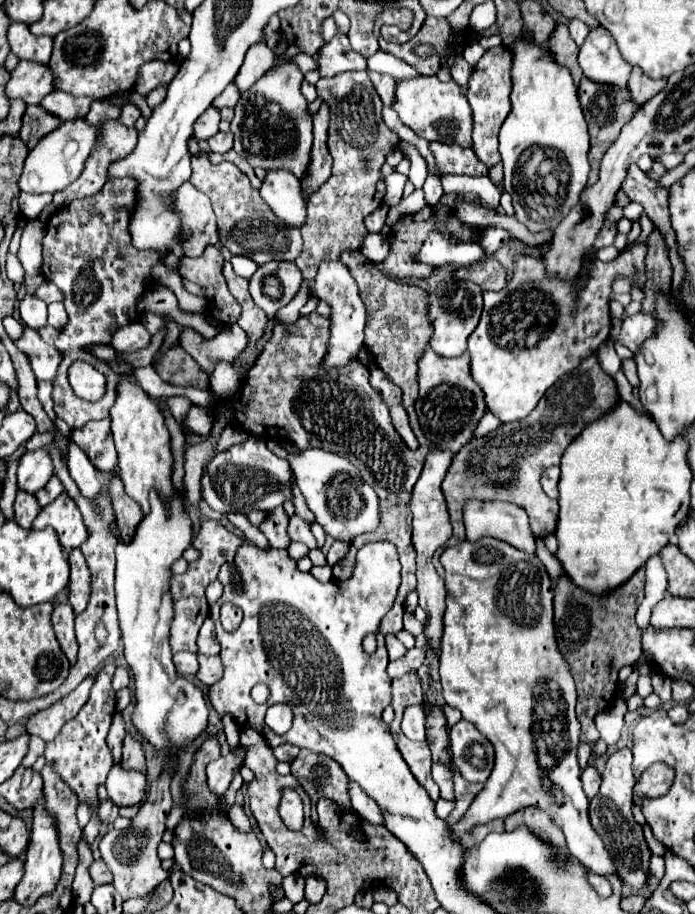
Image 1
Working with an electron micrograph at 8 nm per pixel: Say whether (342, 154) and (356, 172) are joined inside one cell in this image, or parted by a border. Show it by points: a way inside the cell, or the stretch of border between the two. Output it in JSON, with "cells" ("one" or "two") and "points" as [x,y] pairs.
{"cells":"one","points":[[351,160]]}

